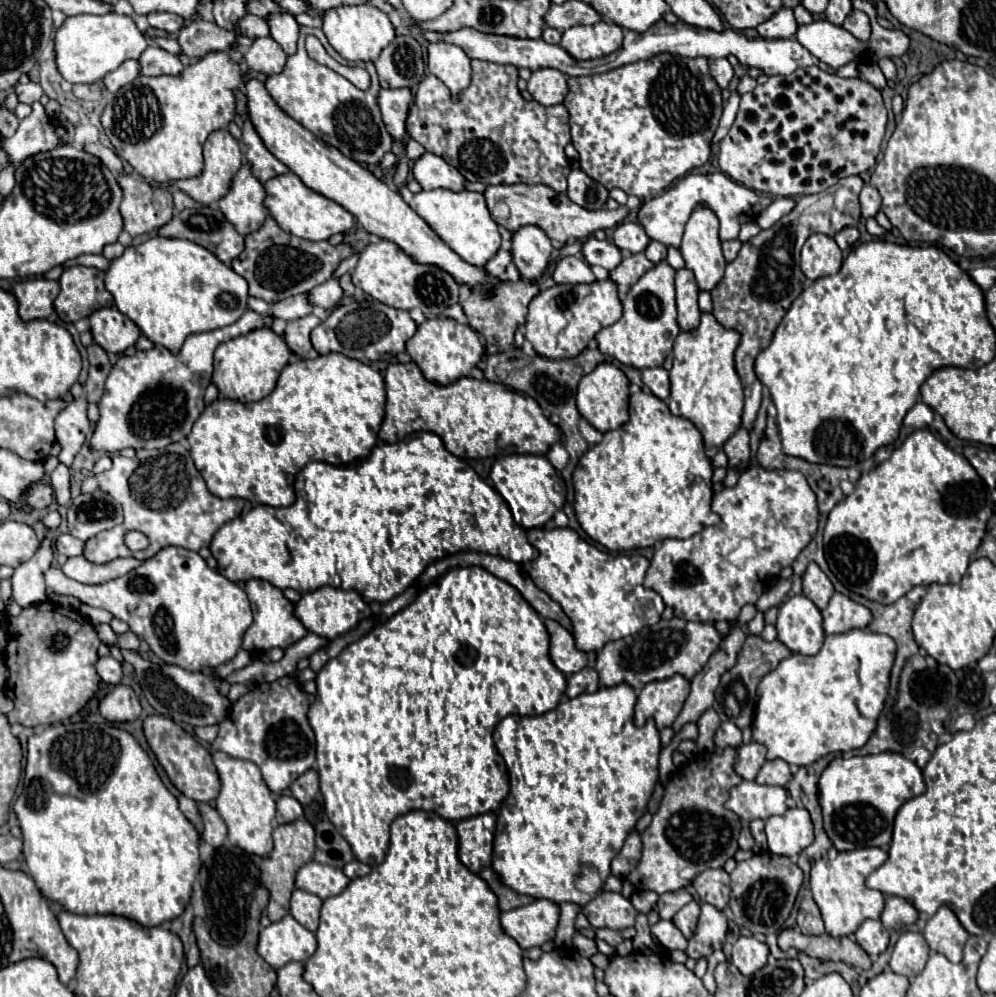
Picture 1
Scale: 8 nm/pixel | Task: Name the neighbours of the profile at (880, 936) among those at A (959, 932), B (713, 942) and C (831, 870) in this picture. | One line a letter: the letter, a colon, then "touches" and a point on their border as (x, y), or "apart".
A: apart
B: apart
C: touches (862, 922)

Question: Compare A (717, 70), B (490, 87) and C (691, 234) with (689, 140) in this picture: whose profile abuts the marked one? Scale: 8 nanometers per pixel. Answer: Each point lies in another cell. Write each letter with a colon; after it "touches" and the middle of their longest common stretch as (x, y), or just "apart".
A: touches (712, 77)
B: touches (568, 121)
C: apart

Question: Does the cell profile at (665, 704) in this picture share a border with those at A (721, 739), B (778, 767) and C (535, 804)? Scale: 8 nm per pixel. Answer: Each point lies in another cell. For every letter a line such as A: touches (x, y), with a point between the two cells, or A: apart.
A: apart
B: apart
C: touches (646, 719)

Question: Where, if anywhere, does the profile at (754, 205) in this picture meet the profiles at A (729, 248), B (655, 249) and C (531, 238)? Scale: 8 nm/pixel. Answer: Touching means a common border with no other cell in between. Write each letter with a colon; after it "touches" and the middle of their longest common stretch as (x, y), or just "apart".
A: touches (729, 239)
B: touches (660, 242)
C: apart

